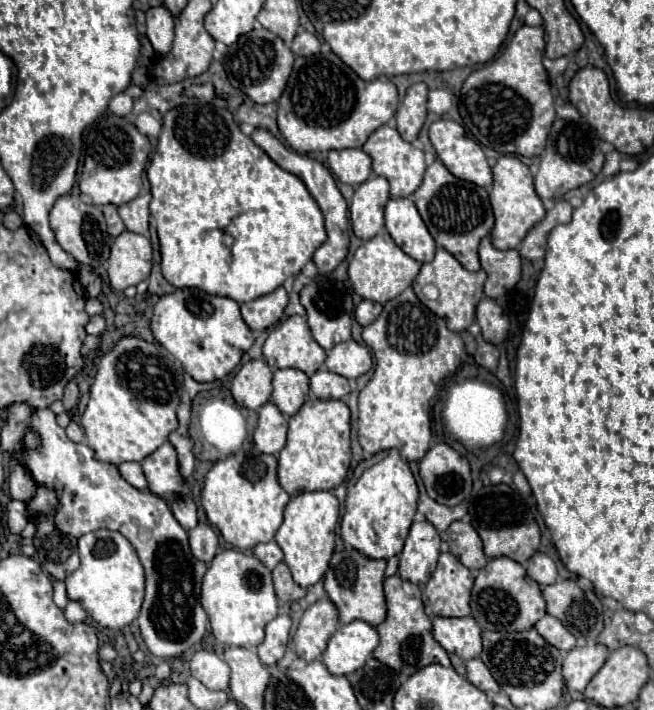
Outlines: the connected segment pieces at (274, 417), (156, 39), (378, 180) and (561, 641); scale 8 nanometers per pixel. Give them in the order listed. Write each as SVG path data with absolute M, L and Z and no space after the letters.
M267 402L259 408L259 424L253 434L255 448L263 454L279 454L285 446L287 420L273 402Z
M165 4L147 10L147 38L157 54L165 56L175 38L175 18Z
M371 176L357 186L349 207L351 229L357 238L369 240L383 230L383 208L389 200L389 184L383 176Z
M545 614L543 620L539 620L539 624L535 624L535 630L555 648L559 648L561 652L569 652L575 646L575 636L553 616Z

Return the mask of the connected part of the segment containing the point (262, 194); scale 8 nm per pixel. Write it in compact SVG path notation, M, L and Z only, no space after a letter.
M193 104L193 106L177 106L169 110L163 116L163 130L159 134L157 150L153 154L153 160L147 168L147 178L151 184L151 216L157 222L157 234L161 253L161 272L169 284L175 288L199 288L215 296L227 296L233 298L235 302L243 304L247 300L255 300L259 296L265 296L267 292L273 292L275 288L283 286L283 282L289 276L297 276L301 268L311 260L313 252L327 240L325 226L323 226L323 214L305 188L305 184L291 172L279 168L249 136L245 136L239 130L239 124L235 122L231 110L227 108L213 108L211 104Z

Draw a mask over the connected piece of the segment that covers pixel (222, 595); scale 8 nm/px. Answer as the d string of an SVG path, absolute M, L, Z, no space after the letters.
M223 550L213 558L201 584L201 604L209 616L215 640L225 646L243 648L255 648L263 642L263 628L279 610L271 570L255 556L237 550Z

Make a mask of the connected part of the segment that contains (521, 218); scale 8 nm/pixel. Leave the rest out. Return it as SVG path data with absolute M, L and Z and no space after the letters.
M501 156L493 166L493 188L489 192L489 200L495 214L491 242L499 250L517 248L525 238L525 234L529 232L529 228L533 228L545 216L541 198L535 194L533 188L533 176L517 156Z

